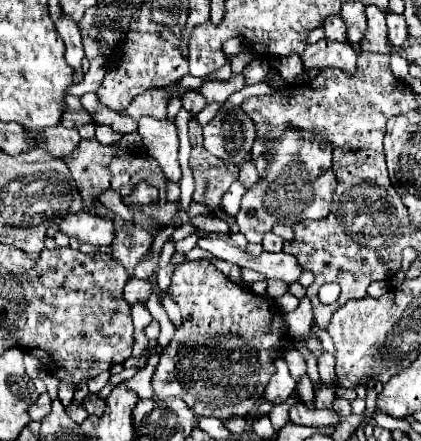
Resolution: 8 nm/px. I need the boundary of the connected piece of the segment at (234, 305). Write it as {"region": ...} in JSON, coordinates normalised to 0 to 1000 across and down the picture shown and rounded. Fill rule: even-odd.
{"region":[[[496,590],[439,594],[416,608],[406,630],[406,680],[430,703],[430,739],[416,744],[411,771],[387,789],[382,816],[363,844],[363,889],[373,902],[420,898],[435,902],[458,930],[463,948],[506,943],[539,961],[549,948],[606,948],[610,921],[625,902],[629,875],[653,844],[644,825],[648,807],[663,807],[677,789],[682,744],[667,707],[648,694],[648,685],[615,676],[601,662],[568,653],[553,635],[544,635],[525,612],[515,612]],[[511,762],[534,762],[525,776]]]}

